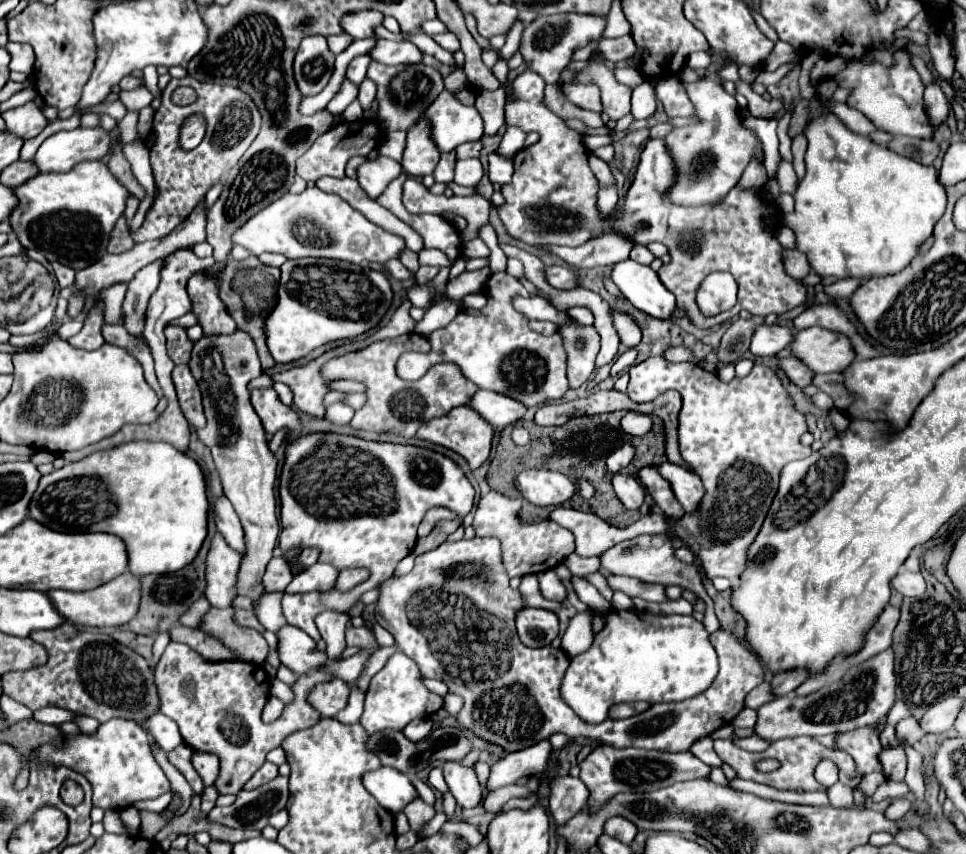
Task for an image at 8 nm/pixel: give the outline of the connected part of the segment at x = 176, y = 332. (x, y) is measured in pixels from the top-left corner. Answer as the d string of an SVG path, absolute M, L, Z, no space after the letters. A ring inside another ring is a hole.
M166 327L164 333L166 333L166 349L168 349L168 355L174 361L174 365L188 363L192 341L186 337L186 329L184 327Z

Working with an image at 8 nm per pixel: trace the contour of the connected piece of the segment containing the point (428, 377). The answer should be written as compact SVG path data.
M408 333L394 339L382 339L376 343L370 343L368 347L360 351L346 353L342 357L330 359L320 367L320 373L324 379L354 379L366 385L366 403L360 411L354 413L350 427L362 429L362 431L374 431L374 433L396 433L402 437L412 437L422 421L442 417L454 407L466 405L470 397L476 391L476 385L472 385L468 379L462 377L460 369L452 363L438 363L432 365L426 375L418 381L404 381L396 375L396 361L406 351L418 351L428 353L430 343L426 337Z

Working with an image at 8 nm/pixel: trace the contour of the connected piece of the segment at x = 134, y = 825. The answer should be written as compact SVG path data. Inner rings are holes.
M128 807L120 811L120 819L122 823L128 827L128 835L136 835L136 831L140 829L140 817L138 817L138 809L136 807Z

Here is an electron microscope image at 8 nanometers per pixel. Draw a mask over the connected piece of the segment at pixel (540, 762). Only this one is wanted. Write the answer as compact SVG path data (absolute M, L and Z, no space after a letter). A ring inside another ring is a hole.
M540 741L522 751L508 753L506 757L502 757L492 765L486 787L498 789L498 787L516 783L522 777L544 773L550 763L550 755L552 755L550 741Z

